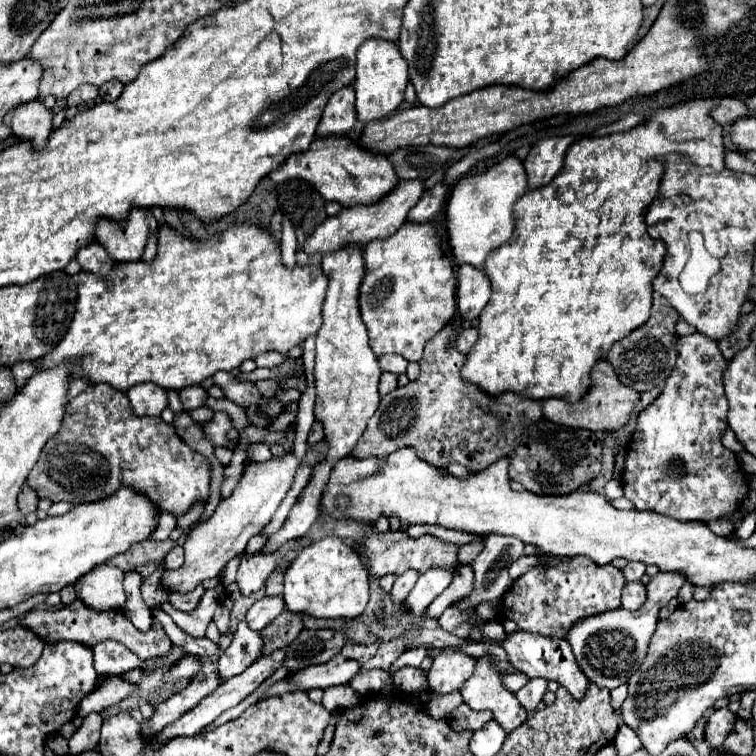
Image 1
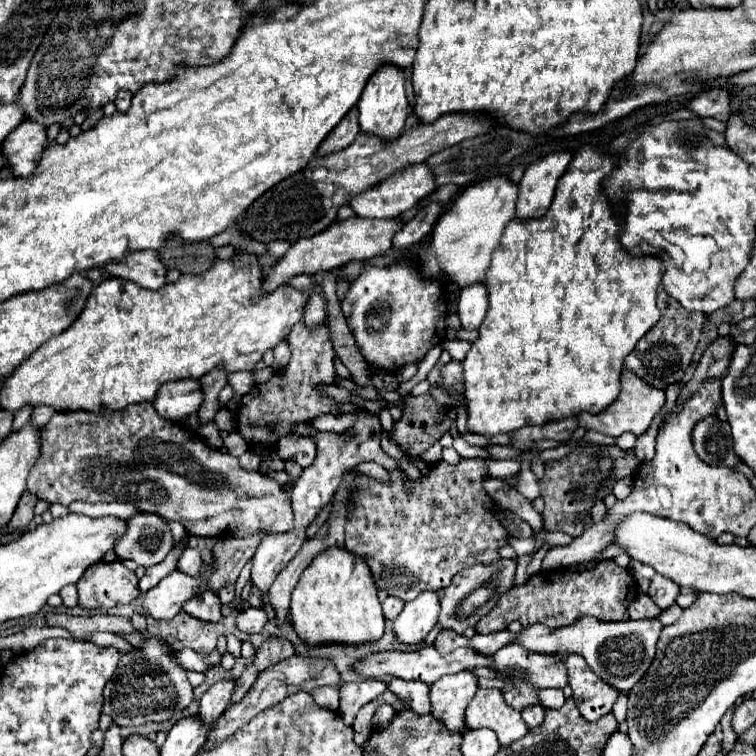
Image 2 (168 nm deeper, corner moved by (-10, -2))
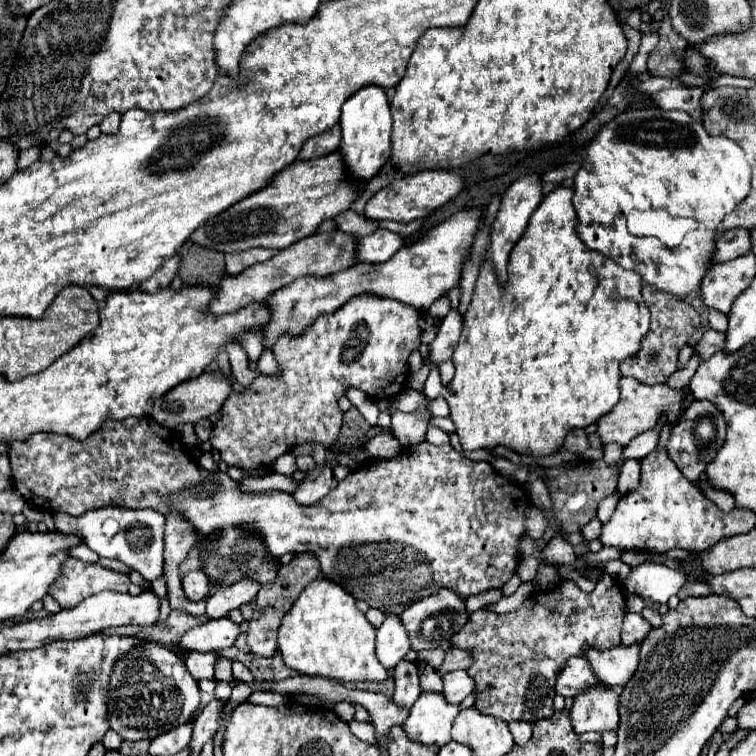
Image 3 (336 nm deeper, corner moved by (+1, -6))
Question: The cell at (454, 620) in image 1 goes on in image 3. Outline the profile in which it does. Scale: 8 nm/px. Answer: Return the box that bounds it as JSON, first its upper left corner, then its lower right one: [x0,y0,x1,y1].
[418,661,442,691]

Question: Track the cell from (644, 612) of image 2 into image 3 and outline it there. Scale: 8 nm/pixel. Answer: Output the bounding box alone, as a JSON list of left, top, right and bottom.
[622,613,650,643]

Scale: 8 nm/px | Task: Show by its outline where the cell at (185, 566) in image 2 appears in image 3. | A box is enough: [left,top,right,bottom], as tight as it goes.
[182,571,210,599]

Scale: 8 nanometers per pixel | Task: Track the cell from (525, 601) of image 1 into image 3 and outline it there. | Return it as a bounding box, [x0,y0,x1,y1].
[450,573,626,723]

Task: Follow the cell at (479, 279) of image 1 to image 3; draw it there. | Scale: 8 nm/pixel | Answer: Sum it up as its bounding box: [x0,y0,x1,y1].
[430,309,464,363]

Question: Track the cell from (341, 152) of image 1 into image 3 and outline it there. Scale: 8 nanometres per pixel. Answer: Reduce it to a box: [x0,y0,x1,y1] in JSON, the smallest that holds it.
[364,169,462,223]

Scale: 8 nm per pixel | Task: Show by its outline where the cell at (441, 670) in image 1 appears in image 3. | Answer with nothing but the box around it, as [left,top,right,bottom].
[404,693,460,745]

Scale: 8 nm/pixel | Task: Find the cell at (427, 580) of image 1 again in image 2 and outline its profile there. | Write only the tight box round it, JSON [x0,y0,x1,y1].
[393,593,439,645]

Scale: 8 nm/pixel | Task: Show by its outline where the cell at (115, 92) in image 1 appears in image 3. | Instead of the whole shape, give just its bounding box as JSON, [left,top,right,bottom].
[100,111,120,133]

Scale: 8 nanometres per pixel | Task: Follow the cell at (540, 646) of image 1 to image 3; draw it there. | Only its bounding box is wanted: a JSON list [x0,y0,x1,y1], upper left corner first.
[570,685,618,735]

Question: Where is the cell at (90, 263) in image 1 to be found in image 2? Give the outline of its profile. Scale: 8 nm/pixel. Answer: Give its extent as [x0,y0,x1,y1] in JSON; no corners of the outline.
[105,251,167,289]

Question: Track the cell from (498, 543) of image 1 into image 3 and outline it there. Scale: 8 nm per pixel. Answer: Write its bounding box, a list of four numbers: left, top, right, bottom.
[400,587,468,651]

